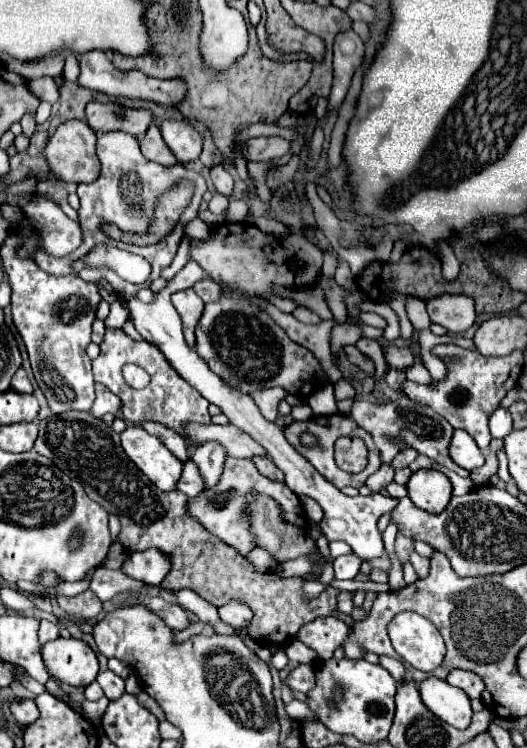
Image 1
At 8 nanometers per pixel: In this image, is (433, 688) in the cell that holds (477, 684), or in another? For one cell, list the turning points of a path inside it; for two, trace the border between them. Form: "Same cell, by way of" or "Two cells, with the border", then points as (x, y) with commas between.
Two cells, with the border (445, 680), (449, 685), (459, 688), (460, 690), (463, 690), (471, 700)

